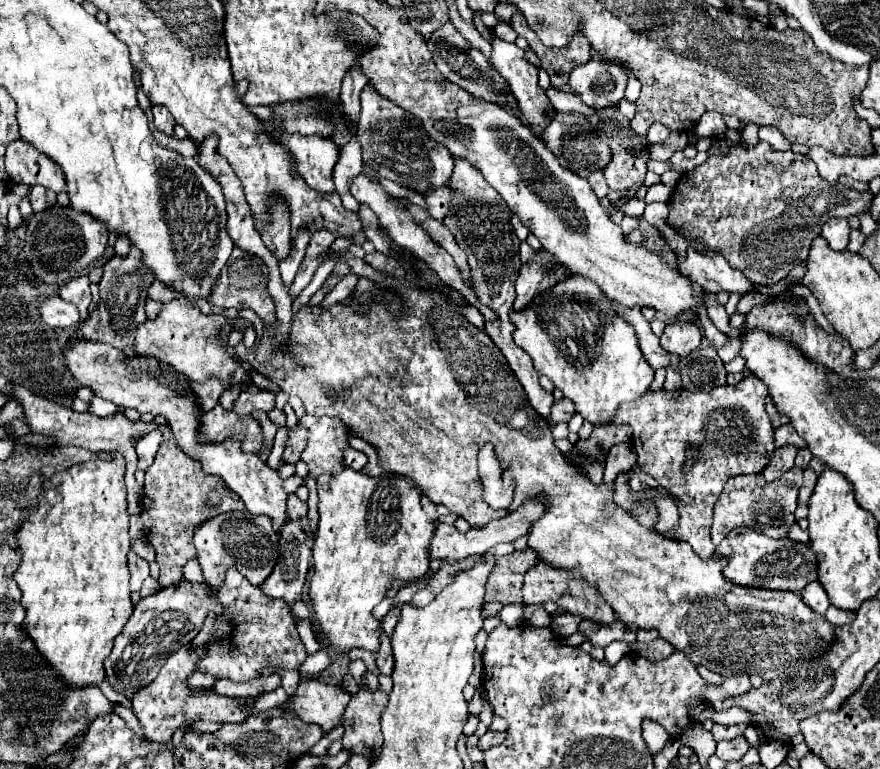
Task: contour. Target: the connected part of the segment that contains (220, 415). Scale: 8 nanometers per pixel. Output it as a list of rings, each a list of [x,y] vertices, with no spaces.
[[[221,404],[209,412],[201,414],[201,432],[203,440],[223,442],[227,438],[235,438],[243,434],[243,450],[259,454],[263,450],[263,430],[261,424],[253,416],[239,416],[235,412],[225,410]]]

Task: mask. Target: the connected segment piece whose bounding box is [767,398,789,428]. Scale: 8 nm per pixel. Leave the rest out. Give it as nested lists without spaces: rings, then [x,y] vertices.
[[[771,398],[767,400],[767,414],[769,414],[769,418],[771,418],[773,428],[779,428],[779,426],[783,426],[783,424],[789,424],[787,416],[783,416],[783,414],[775,412],[775,408],[773,408],[773,404],[771,404]]]

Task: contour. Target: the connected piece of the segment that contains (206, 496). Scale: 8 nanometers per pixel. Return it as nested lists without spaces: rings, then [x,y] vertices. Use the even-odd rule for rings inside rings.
[[[165,440],[155,456],[155,462],[145,474],[145,498],[143,498],[143,524],[149,534],[147,540],[157,552],[157,564],[161,568],[159,586],[175,588],[181,584],[183,566],[187,560],[195,558],[193,532],[203,522],[215,518],[221,512],[245,510],[243,500],[221,482],[219,476],[209,476],[199,468],[199,462],[193,462],[173,440]]]

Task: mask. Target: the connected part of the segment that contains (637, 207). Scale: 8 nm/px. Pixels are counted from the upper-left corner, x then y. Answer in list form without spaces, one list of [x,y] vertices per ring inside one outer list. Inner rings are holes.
[[[631,198],[631,200],[627,200],[621,206],[613,206],[611,213],[619,211],[627,214],[627,216],[641,216],[643,210],[645,210],[645,202],[643,200],[637,200],[637,198]]]

